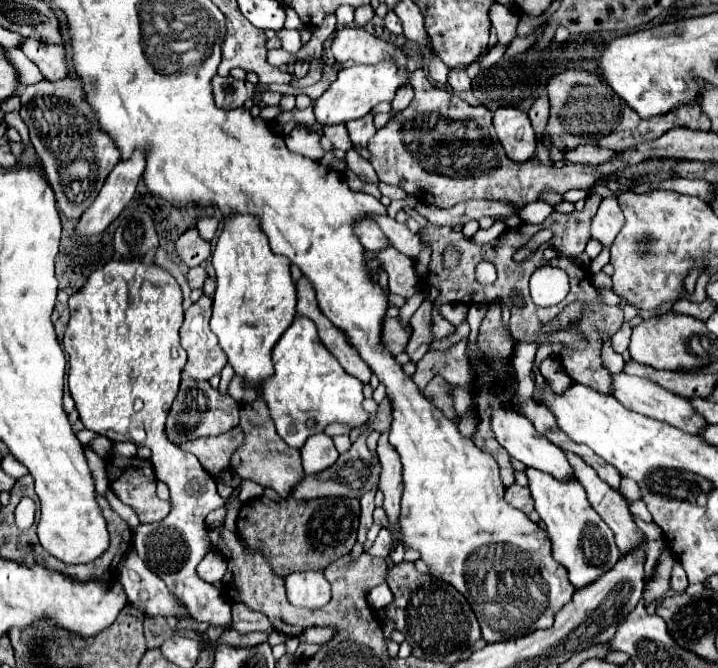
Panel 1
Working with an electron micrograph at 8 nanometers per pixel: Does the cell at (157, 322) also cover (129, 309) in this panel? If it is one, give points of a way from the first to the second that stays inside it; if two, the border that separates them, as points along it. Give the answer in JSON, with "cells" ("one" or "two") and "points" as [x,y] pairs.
{"cells":"one","points":[[146,312]]}

